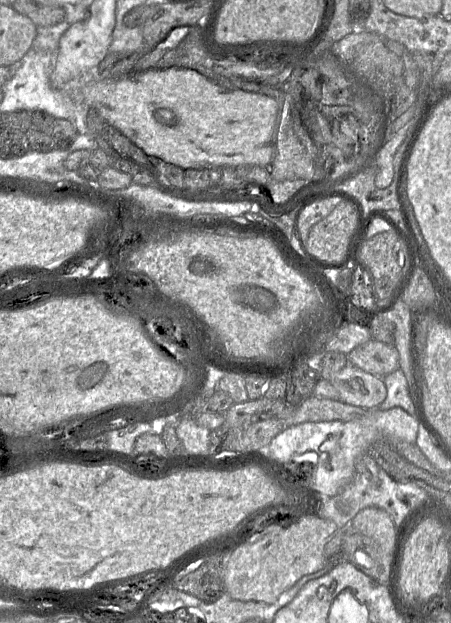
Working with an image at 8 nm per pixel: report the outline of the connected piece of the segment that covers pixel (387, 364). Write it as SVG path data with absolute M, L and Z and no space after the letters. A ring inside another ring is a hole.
M371 339L348 354L348 361L365 372L384 377L399 368L399 353L394 345Z

